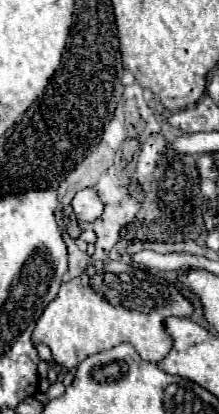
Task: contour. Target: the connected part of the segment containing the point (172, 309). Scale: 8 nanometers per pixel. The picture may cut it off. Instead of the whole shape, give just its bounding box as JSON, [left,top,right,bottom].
[33,262,193,370]

